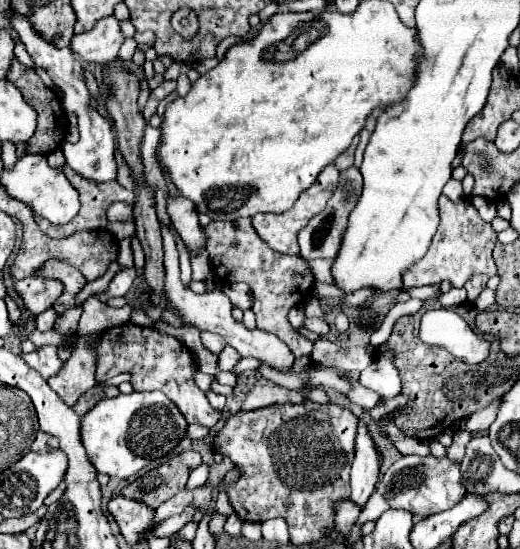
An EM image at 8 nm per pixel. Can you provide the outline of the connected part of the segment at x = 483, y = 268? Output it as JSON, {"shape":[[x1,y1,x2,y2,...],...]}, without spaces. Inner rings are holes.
{"shape":[[445,195,439,199,439,213,441,213,441,225,435,233,435,239,427,251,427,255,411,267,403,275,403,289,409,291,411,287,421,285,435,285,441,281,451,281,453,287,463,287,467,279,471,279,475,273,483,275,495,275,495,261,491,257,491,251,497,243,497,233,491,225,483,223,477,209,471,205,471,197,463,199,463,203,453,203]]}

